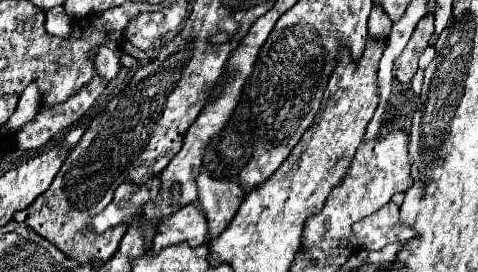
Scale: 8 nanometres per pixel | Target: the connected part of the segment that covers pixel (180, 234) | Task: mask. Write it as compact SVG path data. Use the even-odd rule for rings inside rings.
M187 204L177 210L177 214L171 214L165 222L161 222L157 236L153 240L153 248L159 250L161 246L189 242L189 246L201 246L207 236L207 220L195 204Z

